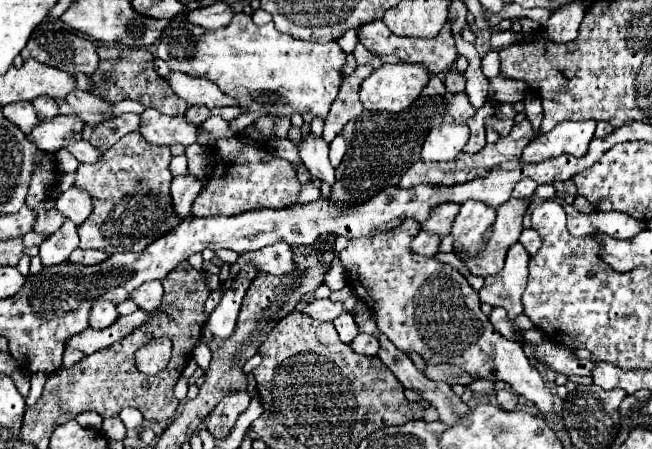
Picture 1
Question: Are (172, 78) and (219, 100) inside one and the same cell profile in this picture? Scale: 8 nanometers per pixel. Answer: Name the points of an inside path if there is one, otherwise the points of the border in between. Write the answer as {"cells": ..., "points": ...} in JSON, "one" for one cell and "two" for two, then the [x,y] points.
{"cells":"one","points":[[196,91]]}

